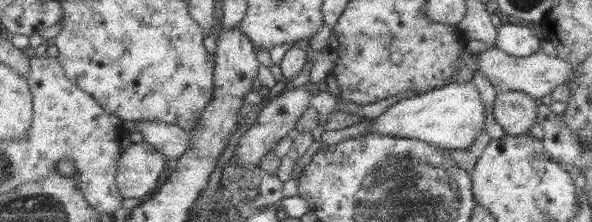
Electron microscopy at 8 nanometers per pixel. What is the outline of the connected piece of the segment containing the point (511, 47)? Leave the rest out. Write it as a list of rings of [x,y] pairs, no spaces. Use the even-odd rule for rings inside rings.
[[[514,24],[500,25],[495,47],[508,53],[508,56],[525,58],[538,52],[538,40],[530,34],[530,30]]]

